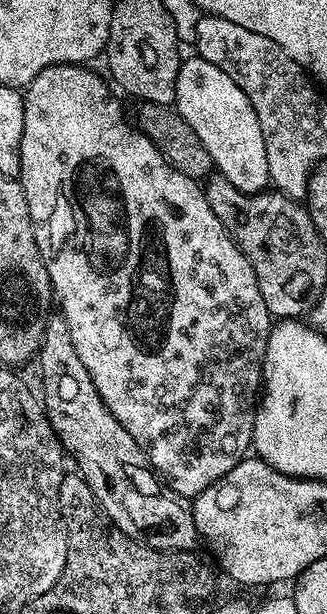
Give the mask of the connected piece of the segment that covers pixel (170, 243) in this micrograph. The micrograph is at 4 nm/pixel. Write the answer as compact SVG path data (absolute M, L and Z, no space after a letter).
M60 63L57 67L47 67L25 88L25 133L21 133L21 169L18 181L23 186L25 201L29 205L29 217L35 223L35 240L43 258L45 269L51 278L51 289L61 310L61 317L69 325L69 337L77 348L101 401L125 425L133 436L133 441L141 445L156 472L180 497L200 495L209 485L219 482L225 473L233 470L252 450L251 434L255 424L257 396L261 391L263 358L273 326L273 316L261 297L253 265L241 253L239 246L231 240L231 234L221 225L217 213L209 209L207 192L196 180L188 175L180 175L176 167L167 162L166 157L145 137L138 127L123 116L119 103L111 99L113 87L106 78L102 79L87 65Z

